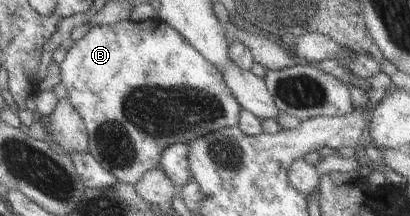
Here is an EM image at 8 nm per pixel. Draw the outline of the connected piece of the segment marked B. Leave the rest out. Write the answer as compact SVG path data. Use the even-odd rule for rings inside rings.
M151 18L144 21L121 20L111 25L99 25L89 28L81 39L74 41L66 50L65 56L61 63L58 64L60 71L60 83L66 91L67 101L71 103L73 109L79 114L85 133L87 134L87 152L91 157L101 165L105 171L109 171L111 175L119 181L119 183L131 184L139 181L139 177L143 177L143 173L155 168L159 163L159 155L163 153L163 149L173 145L174 143L189 143L203 137L205 133L215 133L215 130L223 129L229 126L236 126L241 107L237 105L235 97L229 93L229 90L223 85L223 79L209 61L205 61L199 52L195 51L187 41L183 39L174 29L171 29L164 21Z

